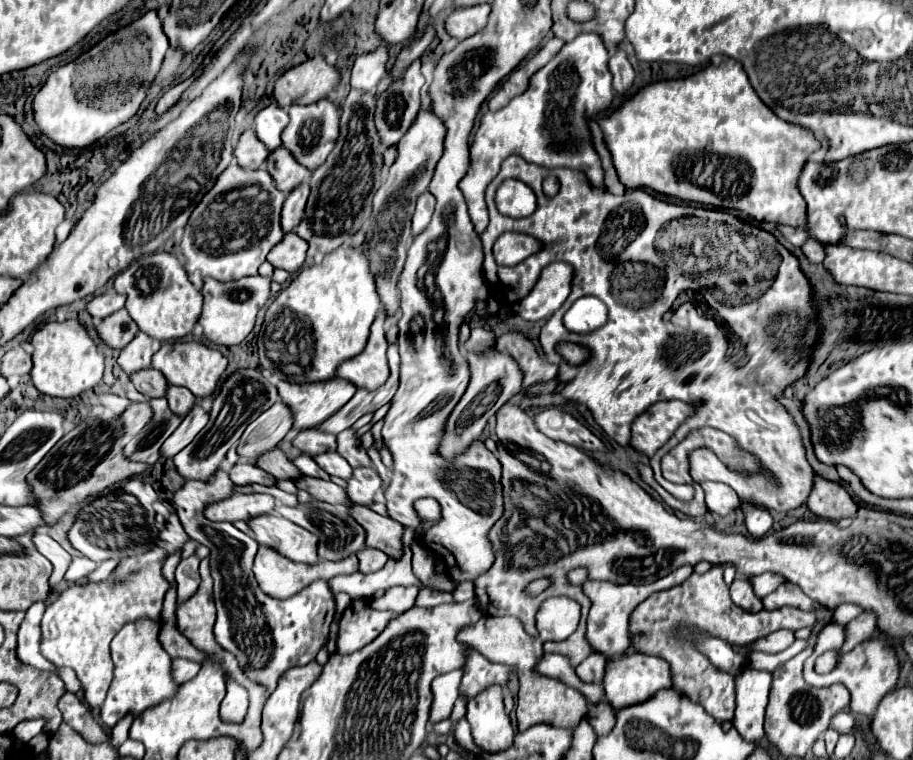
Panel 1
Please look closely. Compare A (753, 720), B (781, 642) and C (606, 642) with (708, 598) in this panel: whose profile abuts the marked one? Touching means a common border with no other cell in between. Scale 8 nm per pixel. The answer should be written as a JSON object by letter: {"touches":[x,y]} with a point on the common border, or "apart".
{"A":{"touches":[735,697]},"B":{"touches":[771,632]},"C":{"touches":[646,598]}}

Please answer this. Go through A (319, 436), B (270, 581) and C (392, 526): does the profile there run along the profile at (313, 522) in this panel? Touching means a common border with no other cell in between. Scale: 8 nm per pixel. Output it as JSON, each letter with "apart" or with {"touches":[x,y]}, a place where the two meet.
{"A":"apart","B":{"touches":[337,560]},"C":{"touches":[359,524]}}

